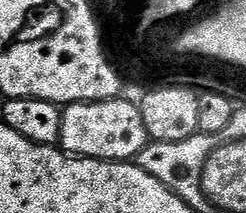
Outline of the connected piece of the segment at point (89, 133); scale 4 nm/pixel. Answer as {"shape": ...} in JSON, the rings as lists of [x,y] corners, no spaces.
{"shape":[[[121,96],[102,100],[101,102],[75,102],[62,110],[62,132],[59,145],[65,154],[78,158],[96,158],[99,162],[127,162],[135,159],[150,139],[146,132],[146,124],[142,124],[142,112],[135,101],[127,102],[127,97]]]}

